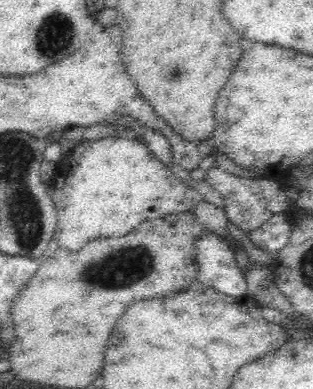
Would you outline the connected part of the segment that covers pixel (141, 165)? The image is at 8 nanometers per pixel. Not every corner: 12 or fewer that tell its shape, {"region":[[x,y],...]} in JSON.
{"region":[[132,136],[83,141],[48,188],[79,251],[203,199]]}

